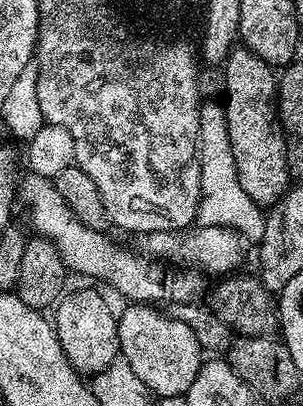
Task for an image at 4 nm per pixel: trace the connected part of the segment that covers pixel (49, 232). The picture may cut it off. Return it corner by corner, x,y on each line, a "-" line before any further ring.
32,174
26,177
26,180
24,177
19,184
19,200
20,203
25,203
25,212
29,215
28,227
33,227
32,231
36,235
42,236
57,247
57,253
63,258
70,273
94,276
95,279
110,284
119,295
126,296
126,301
129,302
165,300
164,302
169,304
191,304
206,295
206,277
198,269
177,266
172,269
174,272
165,272
164,263
140,251
132,252
131,249
116,244
105,232
96,232
83,226
83,222
79,222
79,218
75,218
75,214
63,202
63,194
59,194
52,179

